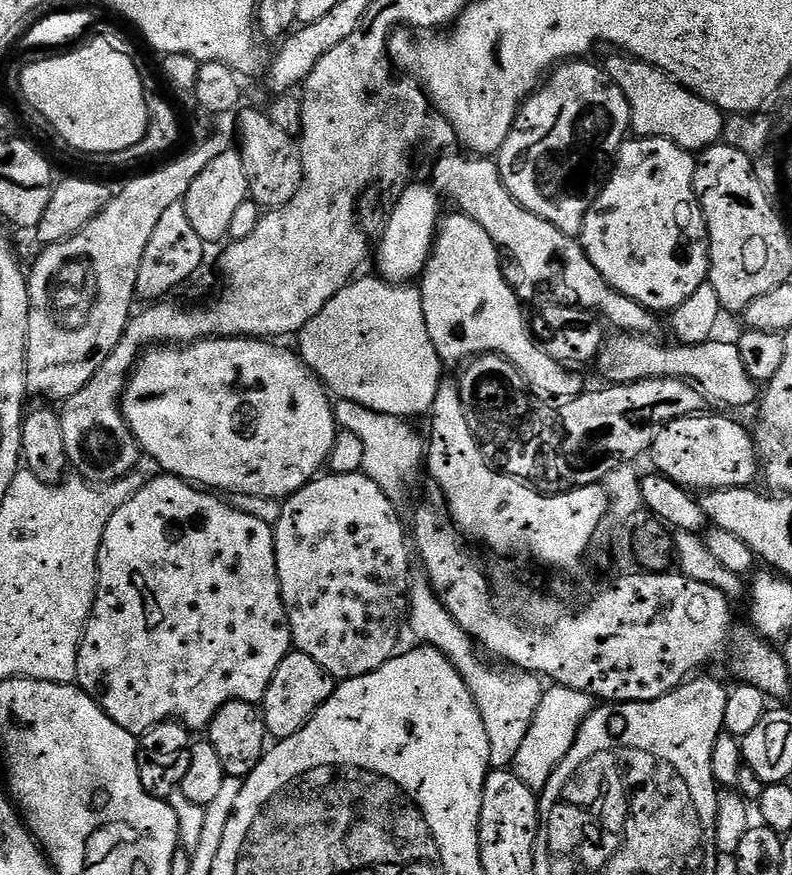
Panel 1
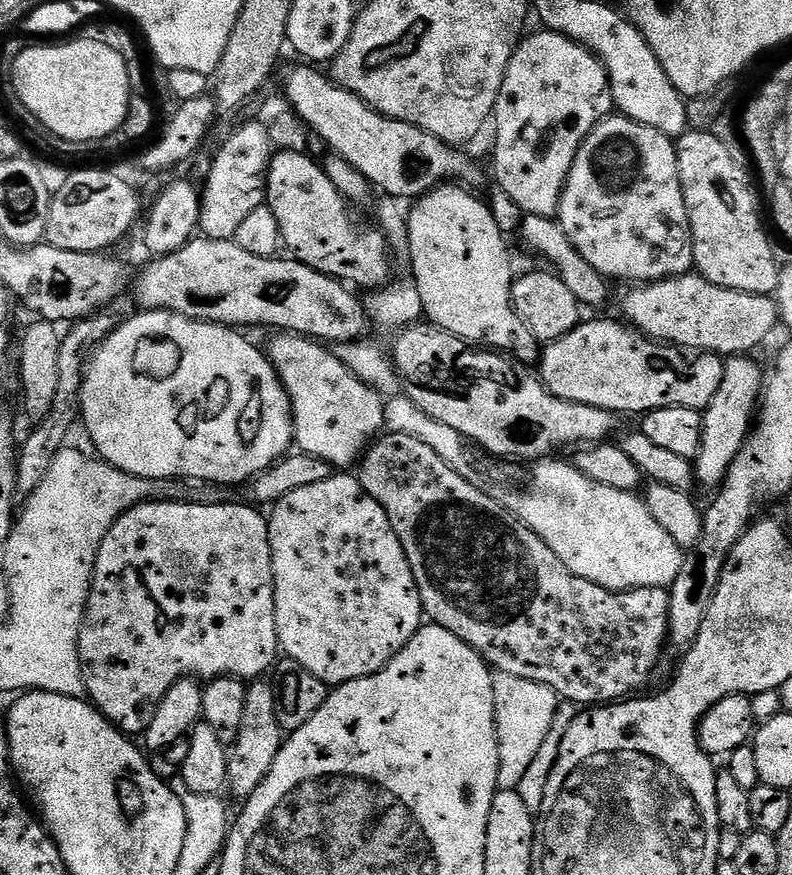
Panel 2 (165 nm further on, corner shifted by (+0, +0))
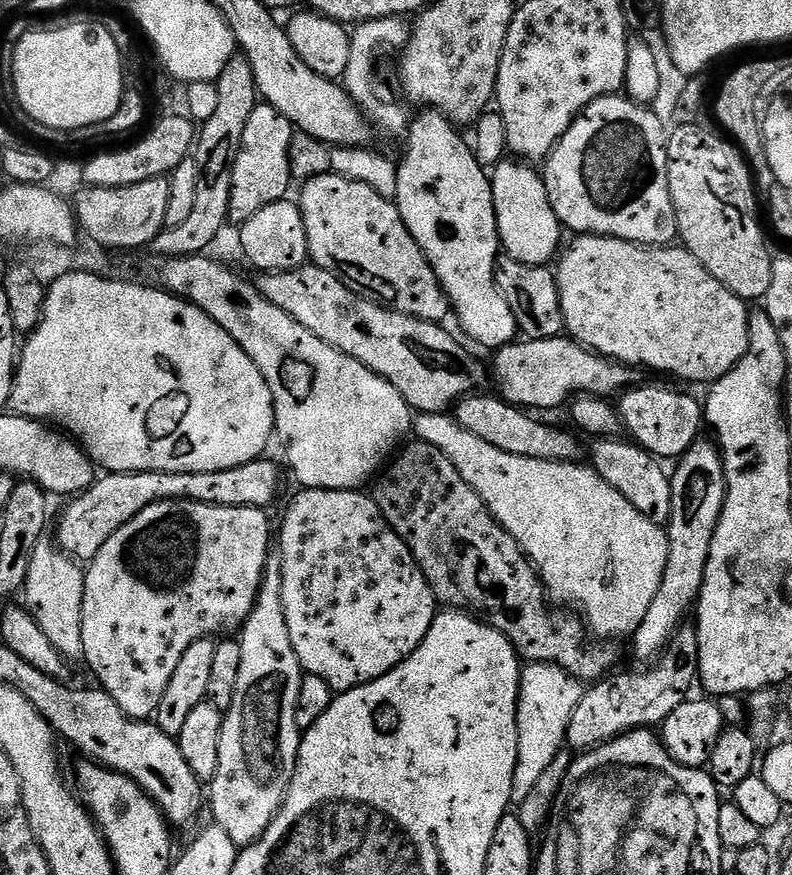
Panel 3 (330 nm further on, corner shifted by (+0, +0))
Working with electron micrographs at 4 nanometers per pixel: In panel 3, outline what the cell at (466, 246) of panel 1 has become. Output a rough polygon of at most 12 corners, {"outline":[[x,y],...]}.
{"outline":[[446,116],[406,129],[394,203],[484,348],[517,339],[496,289],[486,168]]}

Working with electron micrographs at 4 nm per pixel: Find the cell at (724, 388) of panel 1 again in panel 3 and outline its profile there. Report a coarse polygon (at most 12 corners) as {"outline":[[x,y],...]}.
{"outline":[[561,334],[495,349],[517,408],[612,398],[633,369]]}

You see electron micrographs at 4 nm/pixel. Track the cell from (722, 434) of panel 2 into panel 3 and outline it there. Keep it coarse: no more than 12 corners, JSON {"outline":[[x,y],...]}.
{"outline":[[697,439],[671,473],[658,594],[630,637],[652,662],[693,611],[728,493]]}

